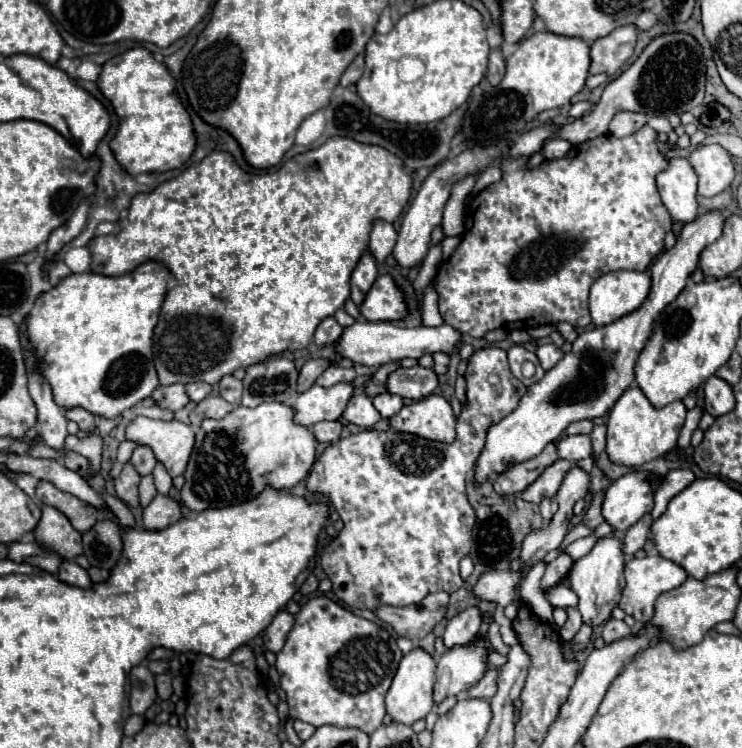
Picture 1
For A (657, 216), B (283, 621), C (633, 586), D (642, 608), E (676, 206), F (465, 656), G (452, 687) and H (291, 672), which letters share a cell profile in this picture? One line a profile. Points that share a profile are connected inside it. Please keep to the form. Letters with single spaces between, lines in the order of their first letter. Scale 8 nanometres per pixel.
A
B
C D
E
F G
H

